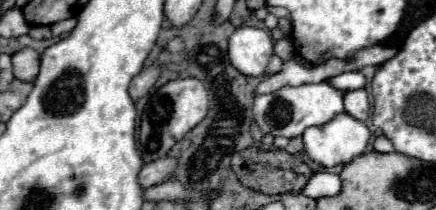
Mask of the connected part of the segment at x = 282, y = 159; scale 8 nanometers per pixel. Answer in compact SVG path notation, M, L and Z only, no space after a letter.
M246 148L242 152L236 152L232 156L232 170L242 182L242 186L252 188L262 194L300 194L308 180L312 178L312 170L298 158L288 152L272 152L272 150L260 150L260 148Z

